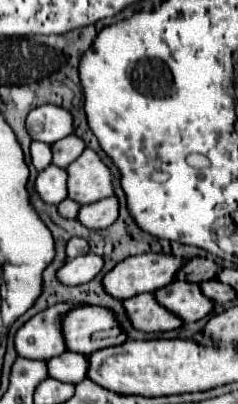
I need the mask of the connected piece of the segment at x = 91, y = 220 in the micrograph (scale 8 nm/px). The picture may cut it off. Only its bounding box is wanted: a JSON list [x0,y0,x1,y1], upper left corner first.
[77,196,119,230]

